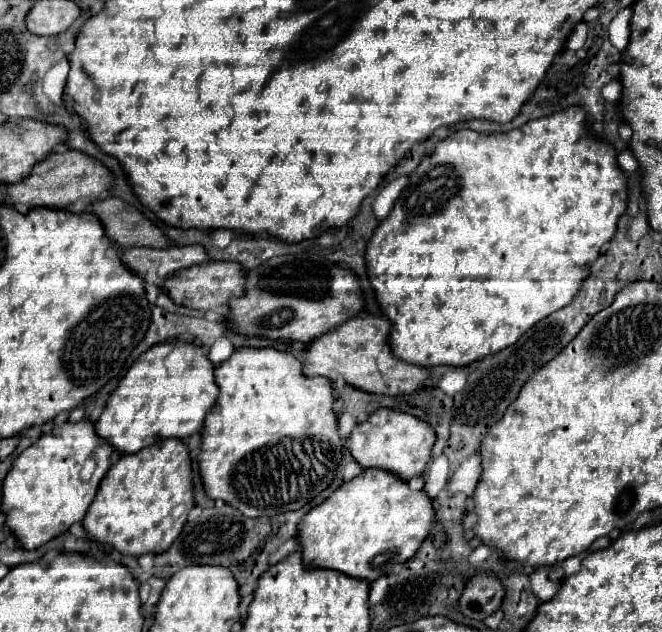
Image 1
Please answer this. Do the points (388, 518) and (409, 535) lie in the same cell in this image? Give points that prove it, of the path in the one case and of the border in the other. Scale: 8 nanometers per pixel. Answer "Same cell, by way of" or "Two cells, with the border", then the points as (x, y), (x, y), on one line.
Same cell, by way of (399, 523)

